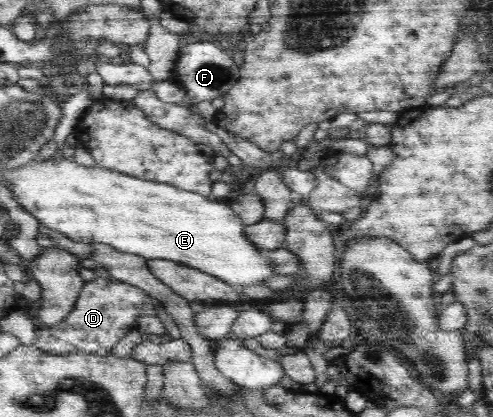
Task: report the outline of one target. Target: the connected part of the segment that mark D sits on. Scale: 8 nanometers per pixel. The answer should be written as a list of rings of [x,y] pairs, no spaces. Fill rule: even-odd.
[[[97,277],[94,280],[85,281],[73,309],[62,318],[59,324],[53,327],[38,327],[37,338],[33,344],[44,354],[68,355],[74,352],[86,352],[105,356],[111,354],[111,350],[129,334],[129,331],[137,327],[138,316],[155,316],[159,308],[162,308],[161,301],[136,286],[123,281],[111,281]]]

